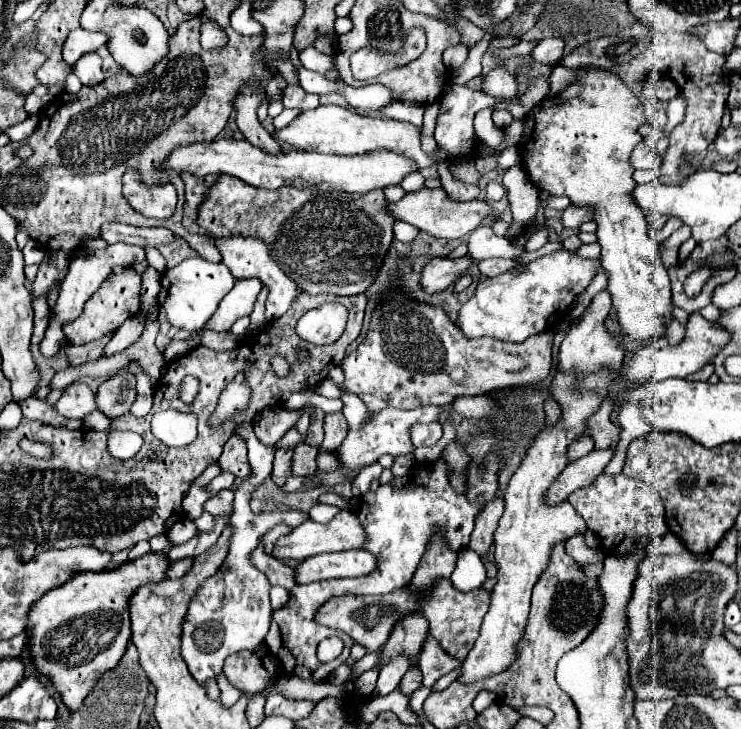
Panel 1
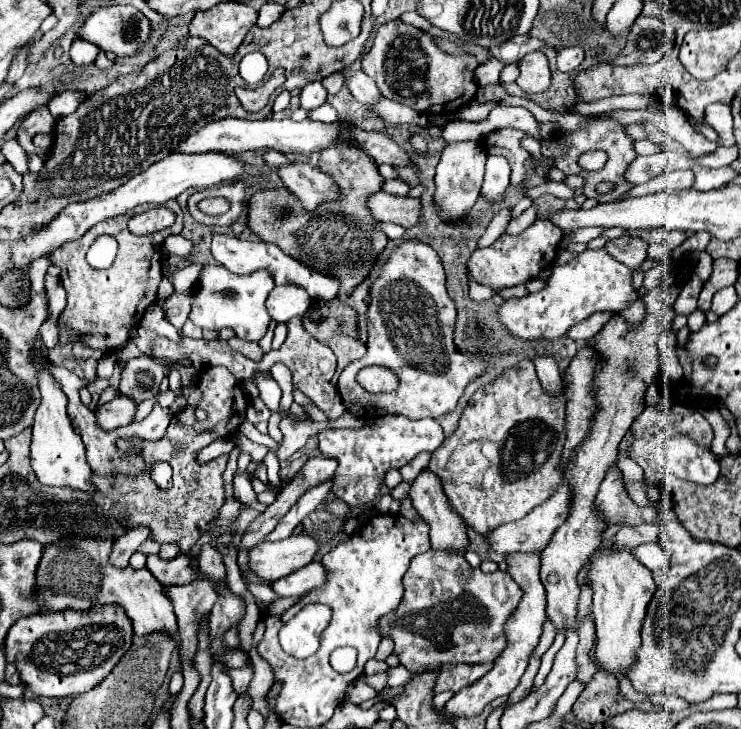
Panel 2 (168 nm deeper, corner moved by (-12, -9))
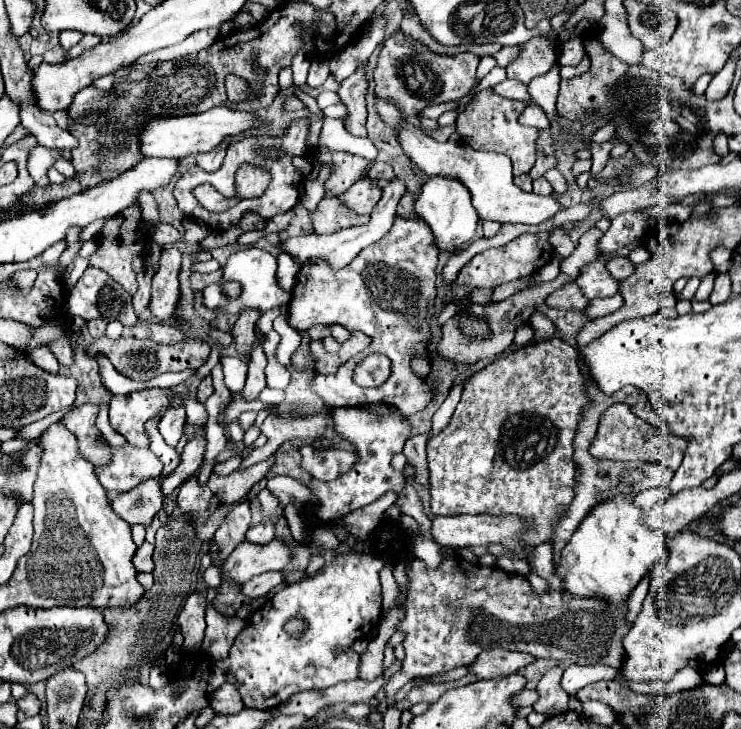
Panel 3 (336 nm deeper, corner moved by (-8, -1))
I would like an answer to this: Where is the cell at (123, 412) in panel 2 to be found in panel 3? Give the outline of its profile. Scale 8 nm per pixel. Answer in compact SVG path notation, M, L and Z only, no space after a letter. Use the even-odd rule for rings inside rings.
M142 389L132 395L116 395L110 401L110 423L134 447L148 447L146 421L162 417L172 407L174 393L170 389Z

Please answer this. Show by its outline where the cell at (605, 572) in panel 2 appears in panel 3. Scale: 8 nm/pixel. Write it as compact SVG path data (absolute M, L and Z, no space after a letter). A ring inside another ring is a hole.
M630 493L624 497L612 497L612 501L604 501L604 503L596 505L596 509L592 509L590 517L584 517L584 521L578 525L572 539L560 553L560 563L554 567L554 573L556 573L556 577L560 577L562 587L566 591L572 591L574 595L580 595L580 597L604 597L614 603L626 601L628 595L632 593L632 589L650 571L650 567L668 555L664 531L652 529L652 527L640 523L644 509L634 505L634 497L636 497L636 493Z

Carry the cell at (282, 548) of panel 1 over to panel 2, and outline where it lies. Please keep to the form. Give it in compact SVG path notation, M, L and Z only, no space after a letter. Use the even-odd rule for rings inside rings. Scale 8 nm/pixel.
M292 535L284 541L266 541L254 547L250 557L250 569L262 579L282 579L304 565L312 563L320 553L320 543L312 535Z

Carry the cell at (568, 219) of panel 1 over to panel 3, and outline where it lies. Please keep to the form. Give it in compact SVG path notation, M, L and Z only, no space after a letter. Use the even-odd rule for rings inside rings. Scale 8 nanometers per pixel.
M376 99L376 109L382 115L382 119L396 129L400 145L404 153L430 177L446 175L446 177L456 177L464 187L472 193L472 205L480 213L482 219L488 221L498 221L498 223L512 223L512 225L540 225L554 217L558 211L562 211L562 205L554 197L542 197L536 193L526 193L522 191L512 177L512 163L506 155L502 153L492 153L492 151L476 151L462 141L446 141L438 143L426 131L416 129L404 121L400 111L384 101Z

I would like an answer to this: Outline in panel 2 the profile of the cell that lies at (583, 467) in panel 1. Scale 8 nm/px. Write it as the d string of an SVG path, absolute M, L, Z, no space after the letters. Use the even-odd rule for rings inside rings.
M562 483L542 505L538 505L536 509L532 509L532 513L528 513L526 517L514 521L514 523L506 523L506 525L500 525L498 529L494 529L492 533L488 533L486 541L490 543L490 547L498 553L504 553L504 555L510 555L514 551L542 551L554 531L568 519L568 513L570 513L570 501L572 501L572 487Z

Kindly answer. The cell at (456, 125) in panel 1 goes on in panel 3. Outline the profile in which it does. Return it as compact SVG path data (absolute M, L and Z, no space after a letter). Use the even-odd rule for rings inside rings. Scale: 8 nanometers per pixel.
M430 177L430 181L422 185L422 191L414 201L414 211L430 227L434 235L434 247L440 253L456 253L462 245L470 243L480 221L476 209L472 207L470 191L452 177Z

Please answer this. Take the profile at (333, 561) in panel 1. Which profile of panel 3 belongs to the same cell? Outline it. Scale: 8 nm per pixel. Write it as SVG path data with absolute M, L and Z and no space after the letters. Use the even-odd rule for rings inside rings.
M268 571L268 573L262 573L250 581L246 581L242 585L242 595L246 597L262 597L266 595L268 591L272 591L274 587L280 585L280 573L278 571Z

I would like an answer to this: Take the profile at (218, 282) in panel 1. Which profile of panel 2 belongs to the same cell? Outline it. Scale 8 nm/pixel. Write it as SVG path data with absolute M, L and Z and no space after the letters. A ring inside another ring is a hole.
M204 265L200 279L194 287L194 303L188 319L202 329L218 331L222 327L230 327L236 331L237 337L244 341L258 342L270 323L270 315L264 307L268 293L274 289L274 281L266 271L254 271L252 275L234 275L222 265Z

